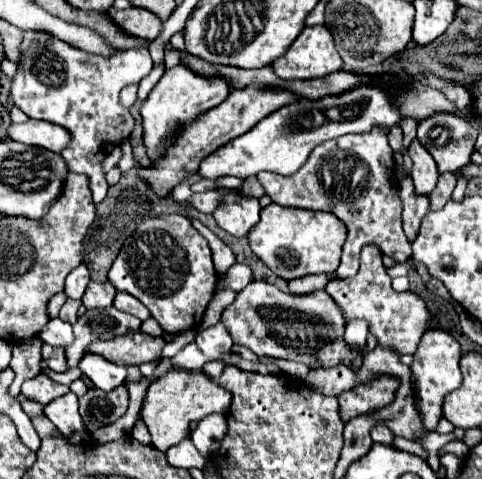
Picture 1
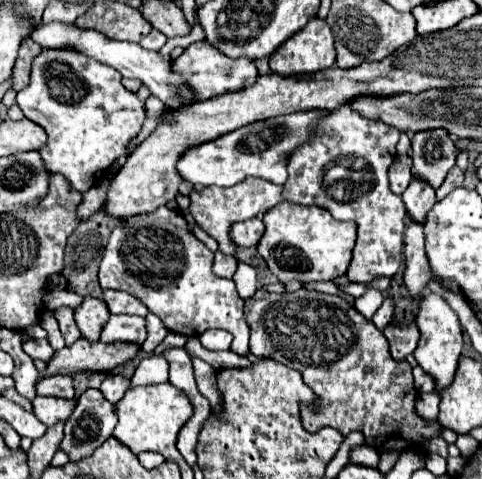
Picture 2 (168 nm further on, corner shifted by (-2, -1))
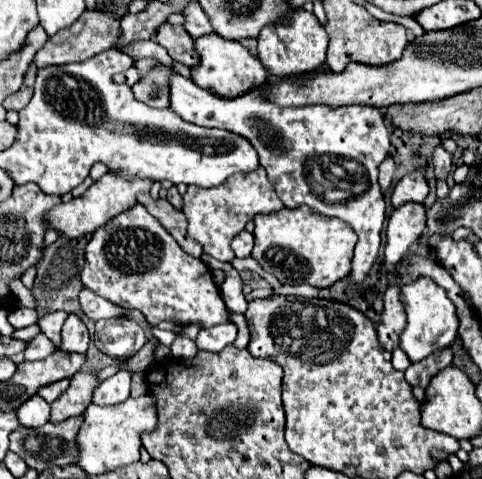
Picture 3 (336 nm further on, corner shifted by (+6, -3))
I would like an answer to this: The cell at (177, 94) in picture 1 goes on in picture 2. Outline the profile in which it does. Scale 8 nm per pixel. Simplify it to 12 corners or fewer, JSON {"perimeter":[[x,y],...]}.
{"perimeter":[[208,41],[172,63],[198,101],[254,85],[252,59],[230,59]]}

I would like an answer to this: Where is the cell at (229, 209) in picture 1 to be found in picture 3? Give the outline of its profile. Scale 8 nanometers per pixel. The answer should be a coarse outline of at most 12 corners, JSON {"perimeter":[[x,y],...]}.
{"perimeter":[[240,231],[232,241],[236,257],[248,257],[254,235]]}

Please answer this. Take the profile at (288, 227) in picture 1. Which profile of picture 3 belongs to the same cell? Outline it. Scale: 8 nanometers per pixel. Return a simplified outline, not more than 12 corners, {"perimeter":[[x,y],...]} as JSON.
{"perimeter":[[310,207],[256,215],[252,257],[286,285],[348,277],[358,237]]}

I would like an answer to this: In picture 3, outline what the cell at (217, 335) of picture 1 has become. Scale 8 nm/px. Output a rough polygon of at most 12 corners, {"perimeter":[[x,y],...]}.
{"perimeter":[[234,323],[202,329],[198,349],[220,351],[236,339]]}

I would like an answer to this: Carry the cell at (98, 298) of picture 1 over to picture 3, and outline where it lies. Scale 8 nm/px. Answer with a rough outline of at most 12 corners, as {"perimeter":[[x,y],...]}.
{"perimeter":[[70,313],[60,349],[86,353],[90,343],[84,321]]}

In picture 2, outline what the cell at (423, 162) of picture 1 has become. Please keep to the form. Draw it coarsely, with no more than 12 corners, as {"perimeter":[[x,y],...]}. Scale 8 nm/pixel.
{"perimeter":[[412,179],[402,193],[412,221],[426,223],[432,187]]}

